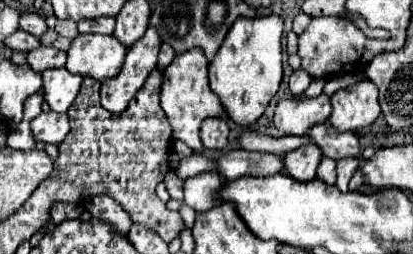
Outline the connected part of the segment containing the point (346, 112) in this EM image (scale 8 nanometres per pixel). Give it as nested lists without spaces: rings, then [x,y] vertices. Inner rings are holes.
[[[369,79],[335,91],[331,95],[333,113],[329,123],[339,131],[355,131],[371,125],[381,115],[377,95],[379,89]]]

